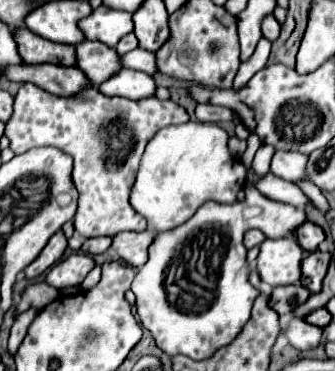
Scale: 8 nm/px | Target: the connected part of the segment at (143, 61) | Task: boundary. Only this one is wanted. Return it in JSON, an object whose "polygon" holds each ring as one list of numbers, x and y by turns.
{"polygon":[[139,47,133,49,129,55,123,55,123,63,125,63,125,67,143,71,143,73,147,73,151,77,155,73,159,73,159,69,155,65,155,55,149,53,149,51,145,51,145,49,139,49]]}

